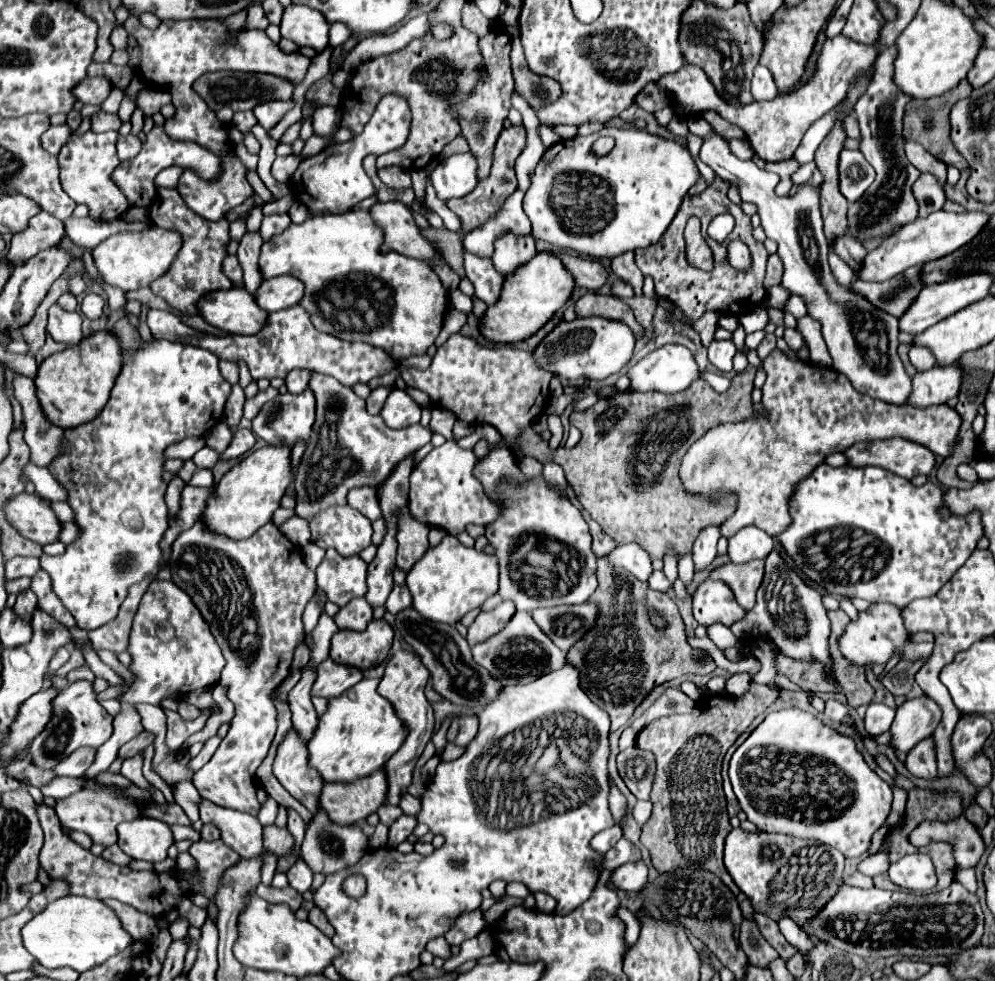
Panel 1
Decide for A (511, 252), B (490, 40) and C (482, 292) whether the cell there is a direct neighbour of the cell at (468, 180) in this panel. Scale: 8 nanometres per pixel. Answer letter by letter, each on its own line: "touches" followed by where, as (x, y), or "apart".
A: apart
B: touches (475, 164)
C: apart

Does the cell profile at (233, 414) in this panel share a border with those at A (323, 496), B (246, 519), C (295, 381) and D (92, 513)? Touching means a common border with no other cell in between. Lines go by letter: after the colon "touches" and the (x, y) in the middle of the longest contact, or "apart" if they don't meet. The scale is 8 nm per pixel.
A: apart
B: apart
C: apart
D: touches (226, 401)

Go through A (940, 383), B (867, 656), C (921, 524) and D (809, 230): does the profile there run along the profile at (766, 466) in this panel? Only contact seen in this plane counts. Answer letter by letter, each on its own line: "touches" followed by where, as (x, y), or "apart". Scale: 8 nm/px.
A: touches (925, 406)
B: apart
C: touches (793, 496)
D: touches (862, 392)

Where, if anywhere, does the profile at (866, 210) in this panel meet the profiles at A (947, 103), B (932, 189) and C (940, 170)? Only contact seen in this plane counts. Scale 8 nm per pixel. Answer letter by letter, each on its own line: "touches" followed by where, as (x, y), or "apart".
A: touches (902, 119)
B: touches (914, 196)
C: touches (908, 158)

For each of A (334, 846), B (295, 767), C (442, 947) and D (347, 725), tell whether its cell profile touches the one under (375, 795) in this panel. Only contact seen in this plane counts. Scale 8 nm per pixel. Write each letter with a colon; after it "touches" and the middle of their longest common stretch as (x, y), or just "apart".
A: touches (338, 822)
B: touches (320, 794)
C: apart
D: touches (355, 779)

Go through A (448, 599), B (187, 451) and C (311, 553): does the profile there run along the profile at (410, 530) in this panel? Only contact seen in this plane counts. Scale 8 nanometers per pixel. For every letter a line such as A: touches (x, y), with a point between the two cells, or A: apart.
A: touches (418, 560)
B: apart
C: apart

